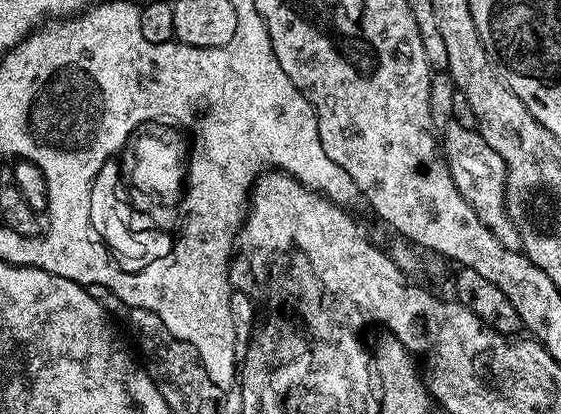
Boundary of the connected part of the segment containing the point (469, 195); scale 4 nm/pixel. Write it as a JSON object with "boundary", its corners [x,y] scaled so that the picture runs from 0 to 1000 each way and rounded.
{"boundary":[[[809,292],[788,309],[786,365],[815,457],[829,486],[843,495],[850,524],[875,556],[879,572],[902,597],[923,589],[925,565],[904,512],[904,411],[893,370],[886,370],[886,360],[872,360],[852,314],[838,316]]]}

